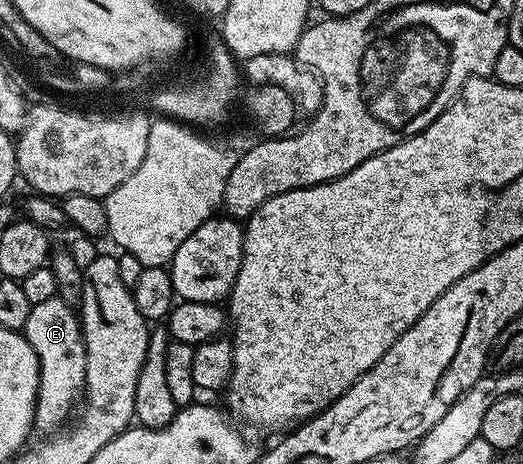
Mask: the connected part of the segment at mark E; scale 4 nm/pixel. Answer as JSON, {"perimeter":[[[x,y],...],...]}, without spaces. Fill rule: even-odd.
{"perimeter":[[[58,295],[32,306],[22,332],[30,347],[34,347],[34,355],[38,355],[40,368],[34,425],[37,430],[41,429],[42,434],[51,435],[73,416],[84,392],[86,379],[84,332],[80,330],[77,310],[67,305]],[[64,420],[66,421],[63,423]]]}

